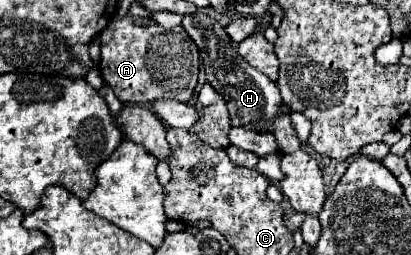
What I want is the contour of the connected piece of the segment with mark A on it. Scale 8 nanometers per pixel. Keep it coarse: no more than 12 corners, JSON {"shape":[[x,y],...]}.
{"shape":[[113,21],[99,71],[121,103],[187,103],[199,49],[181,25]]}

